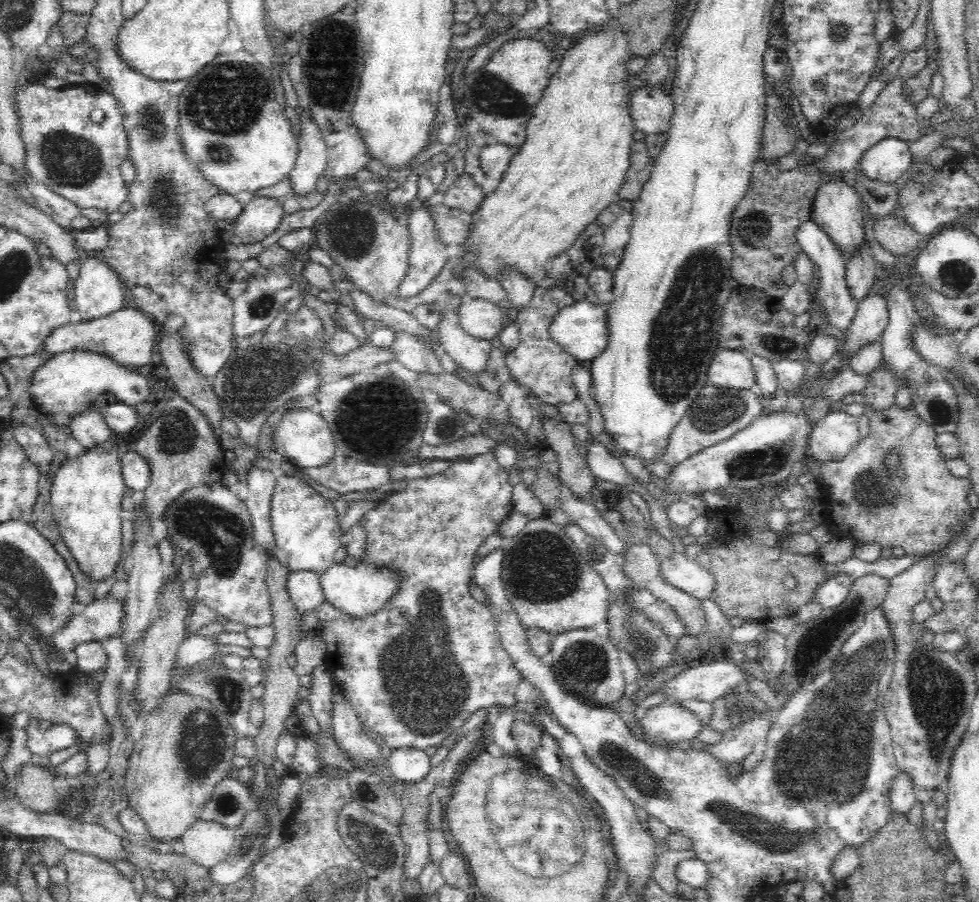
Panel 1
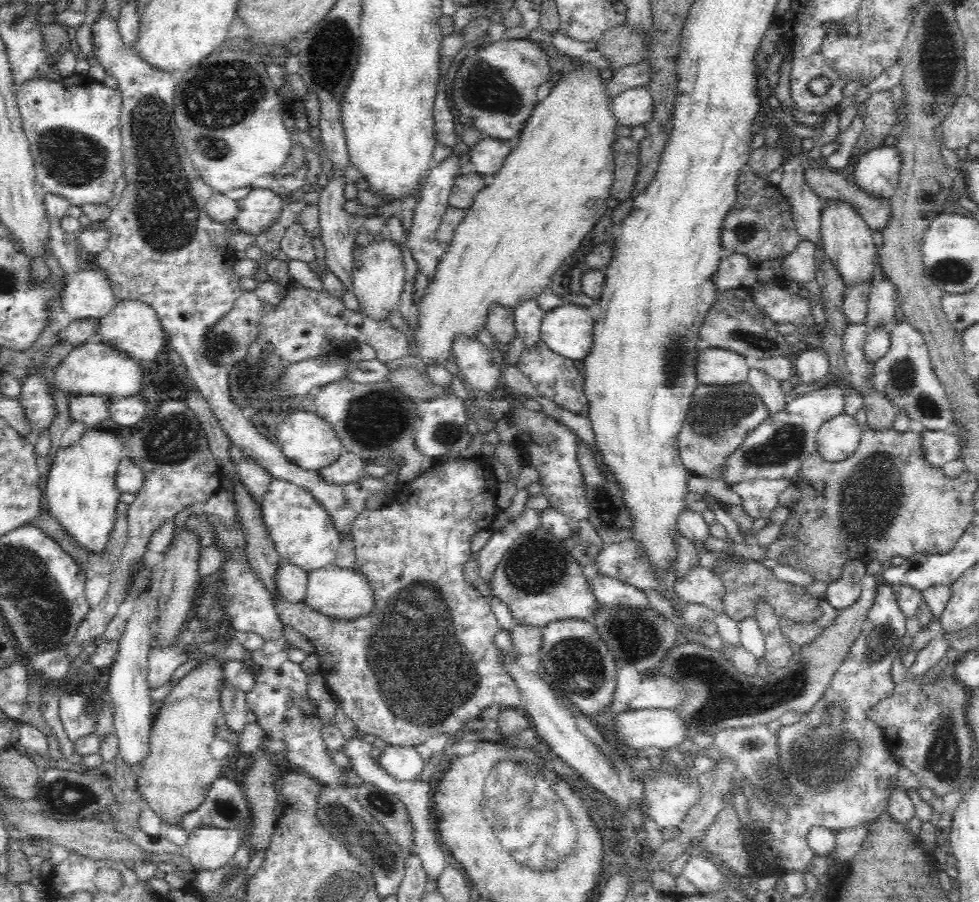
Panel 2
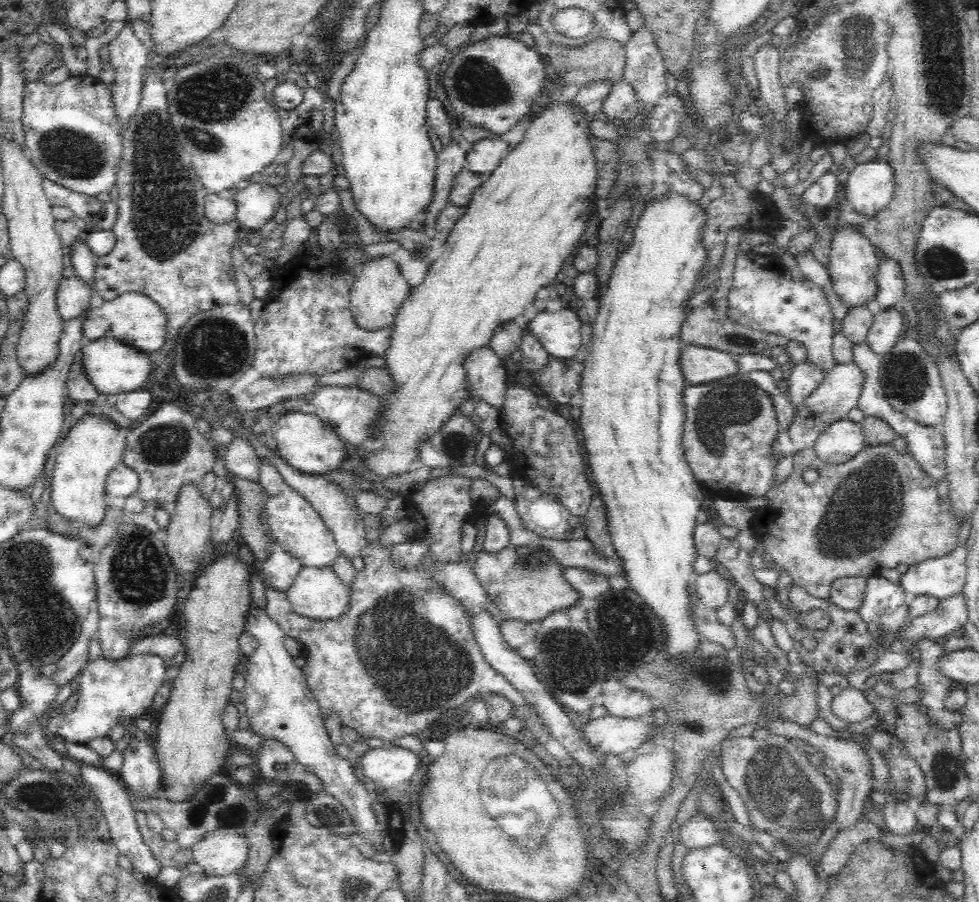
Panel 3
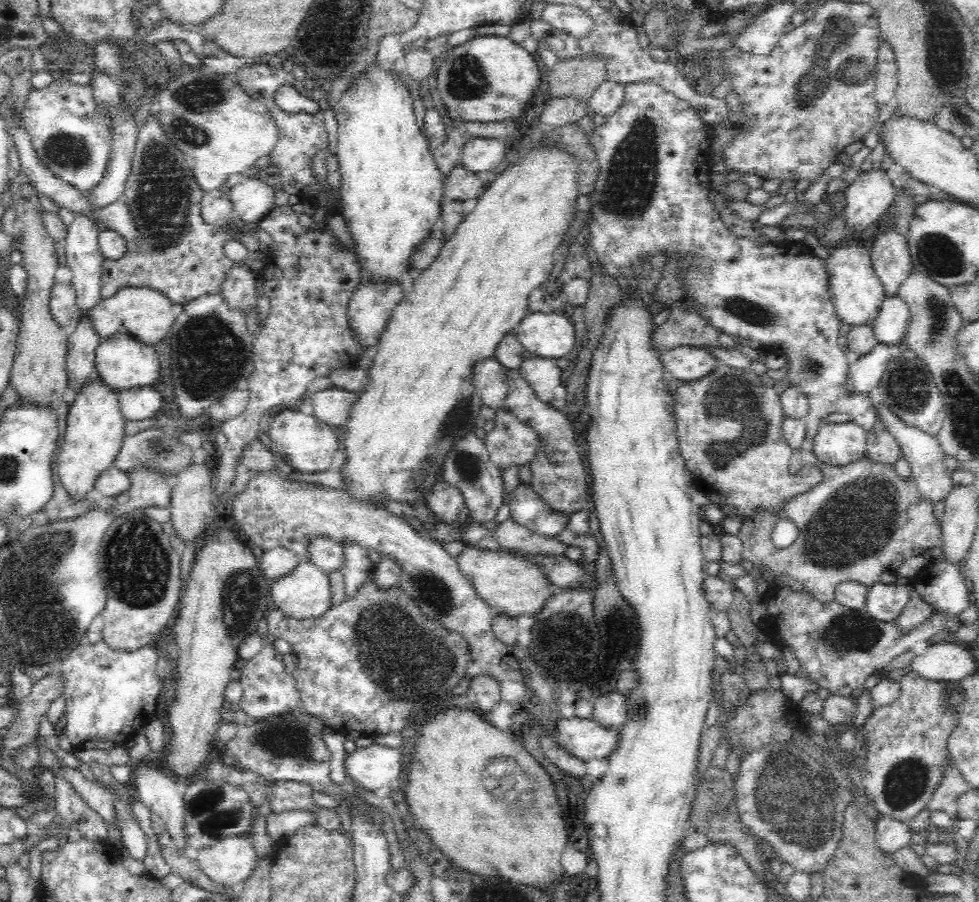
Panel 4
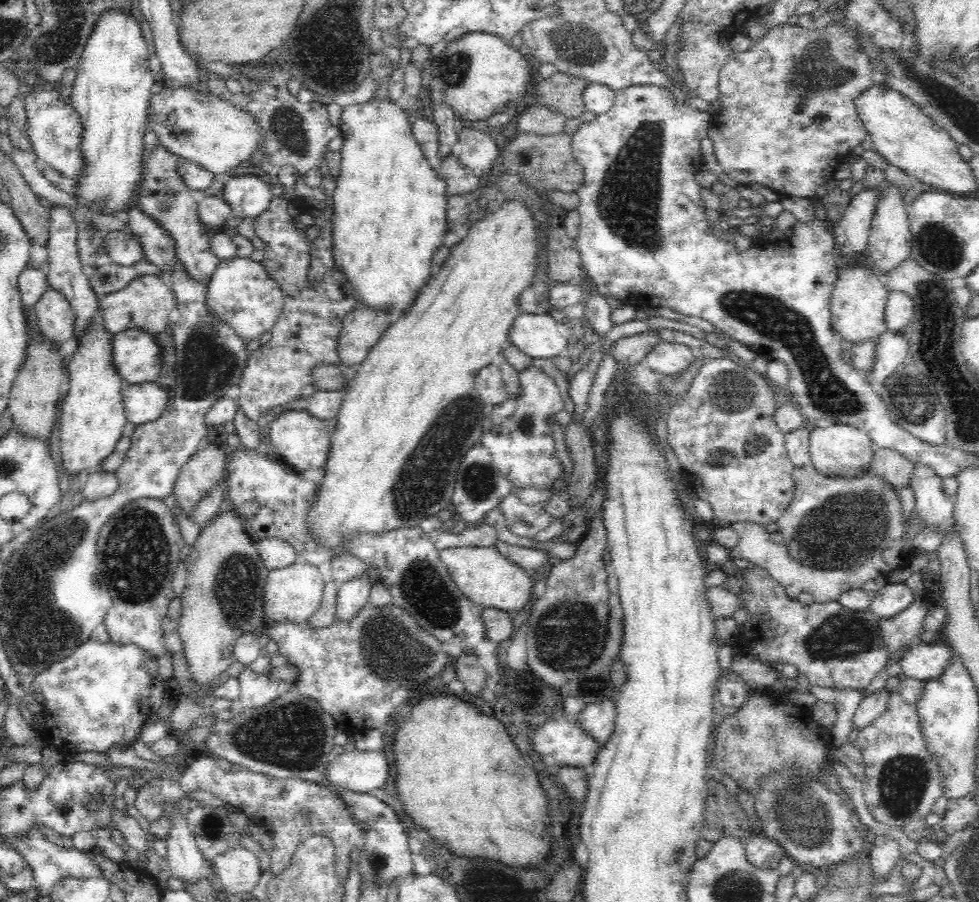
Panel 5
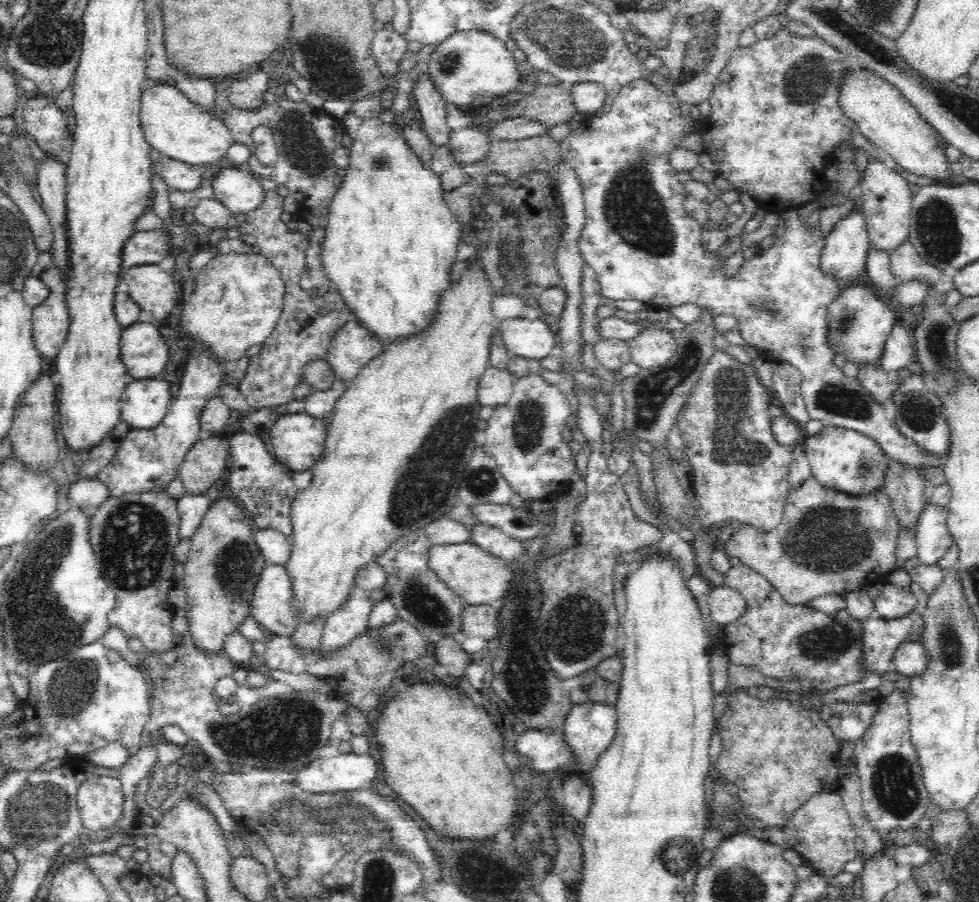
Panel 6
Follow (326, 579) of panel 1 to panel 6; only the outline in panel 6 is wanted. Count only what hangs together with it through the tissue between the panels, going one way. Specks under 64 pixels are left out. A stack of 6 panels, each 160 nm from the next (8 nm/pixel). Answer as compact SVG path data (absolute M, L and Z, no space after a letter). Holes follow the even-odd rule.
M265 563L250 598L248 615L258 626L288 637L298 626L292 611L292 584L285 566Z

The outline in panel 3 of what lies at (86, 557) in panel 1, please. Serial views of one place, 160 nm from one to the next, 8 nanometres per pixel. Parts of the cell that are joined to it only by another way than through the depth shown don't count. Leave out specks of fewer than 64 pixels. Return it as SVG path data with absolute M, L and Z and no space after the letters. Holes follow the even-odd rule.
M81 348L79 352L76 352L75 356L72 356L72 362L70 362L70 368L68 368L68 374L66 374L65 385L68 388L71 400L76 402L94 402L99 394L87 377ZM84 413L69 429L59 446L53 469L51 501L56 512L77 524L98 525L104 517L104 482L108 473L122 463L125 432L103 414Z

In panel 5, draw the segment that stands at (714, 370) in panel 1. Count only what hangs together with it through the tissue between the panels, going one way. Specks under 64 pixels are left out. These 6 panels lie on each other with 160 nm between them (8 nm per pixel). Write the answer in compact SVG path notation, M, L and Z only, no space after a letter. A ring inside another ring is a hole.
M658 342L644 356L643 363L660 375L680 374L692 360L692 349L676 342Z

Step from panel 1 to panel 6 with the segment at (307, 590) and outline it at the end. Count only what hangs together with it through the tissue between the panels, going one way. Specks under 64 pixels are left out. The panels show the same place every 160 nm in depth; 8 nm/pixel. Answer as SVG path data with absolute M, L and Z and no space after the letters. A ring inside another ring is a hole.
M273 529L258 530L253 536L265 563L284 566L291 550L288 537Z

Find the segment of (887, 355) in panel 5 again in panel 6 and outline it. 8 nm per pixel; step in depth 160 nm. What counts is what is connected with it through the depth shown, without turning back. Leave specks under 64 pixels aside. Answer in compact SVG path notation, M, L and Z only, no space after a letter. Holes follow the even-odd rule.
M903 321L896 324L886 339L880 368L885 372L898 371L915 362L915 341L909 325Z

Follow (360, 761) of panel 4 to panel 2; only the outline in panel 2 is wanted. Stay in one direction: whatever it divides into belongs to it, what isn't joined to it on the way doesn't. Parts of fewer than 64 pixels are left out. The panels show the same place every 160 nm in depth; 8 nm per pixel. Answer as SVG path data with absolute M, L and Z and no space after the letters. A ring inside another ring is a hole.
M386 745L378 754L380 767L399 781L414 780L424 770L424 761L415 747Z

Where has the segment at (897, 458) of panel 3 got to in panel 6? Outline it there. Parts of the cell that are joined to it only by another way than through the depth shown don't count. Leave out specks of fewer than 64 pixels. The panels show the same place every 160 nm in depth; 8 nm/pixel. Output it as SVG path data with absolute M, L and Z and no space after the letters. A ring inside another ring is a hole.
M814 477L805 480L797 489L789 491L786 503L783 509L783 518L781 524L776 526L771 532L764 533L749 525L742 525L739 530L724 544L721 549L729 556L740 559L740 562L749 568L752 568L756 573L759 573L763 578L772 584L773 588L778 590L784 600L791 604L810 604L812 600L826 596L826 595L840 595L845 596L851 591L857 591L874 586L874 578L880 578L882 574L890 573L894 567L895 551L898 544L899 522L897 522L890 499L885 492L876 491L870 493L865 497L852 497L848 493L840 492L836 489L826 488Z

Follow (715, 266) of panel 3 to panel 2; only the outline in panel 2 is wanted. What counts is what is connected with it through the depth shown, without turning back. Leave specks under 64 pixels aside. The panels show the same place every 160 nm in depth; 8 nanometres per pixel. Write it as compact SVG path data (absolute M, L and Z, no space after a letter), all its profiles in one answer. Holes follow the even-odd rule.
M748 166L739 171L735 190L736 202L728 210L720 228L723 255L727 257L734 252L741 252L758 265L764 260L781 260L786 254L790 254L798 246L801 236L793 223L786 195L778 186L755 176Z

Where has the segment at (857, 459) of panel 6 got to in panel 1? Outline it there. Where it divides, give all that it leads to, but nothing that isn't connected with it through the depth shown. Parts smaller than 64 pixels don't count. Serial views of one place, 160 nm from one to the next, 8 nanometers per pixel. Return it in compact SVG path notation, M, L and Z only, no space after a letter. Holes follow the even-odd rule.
M839 409L814 422L809 438L811 459L819 462L842 460L860 440L858 420Z

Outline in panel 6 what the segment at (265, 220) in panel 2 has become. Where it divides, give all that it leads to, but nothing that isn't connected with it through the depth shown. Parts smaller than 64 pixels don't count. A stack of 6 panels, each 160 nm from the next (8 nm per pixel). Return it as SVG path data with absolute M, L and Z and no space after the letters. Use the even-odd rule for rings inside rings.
M237 166L221 169L213 179L214 196L231 214L247 214L260 206L264 189L257 176L238 170Z

